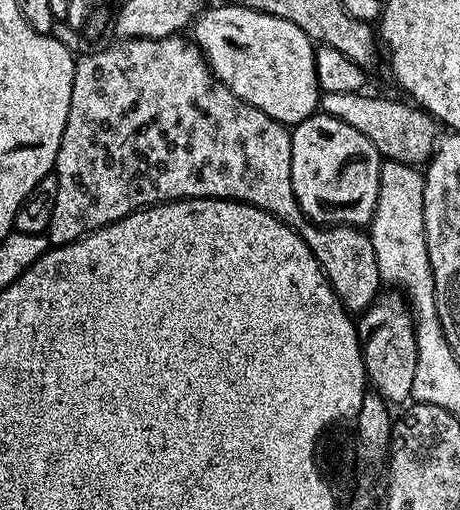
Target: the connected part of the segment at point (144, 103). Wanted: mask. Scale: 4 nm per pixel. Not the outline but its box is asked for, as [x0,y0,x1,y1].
[48,34,380,313]

